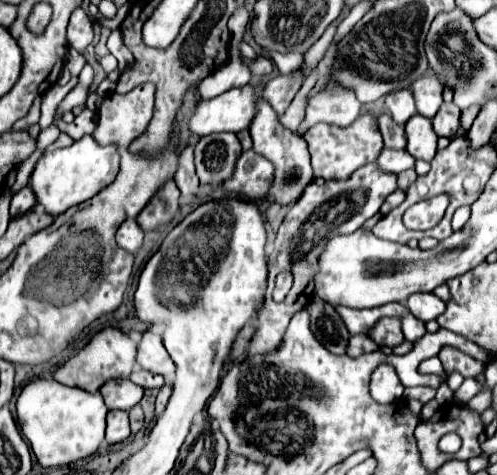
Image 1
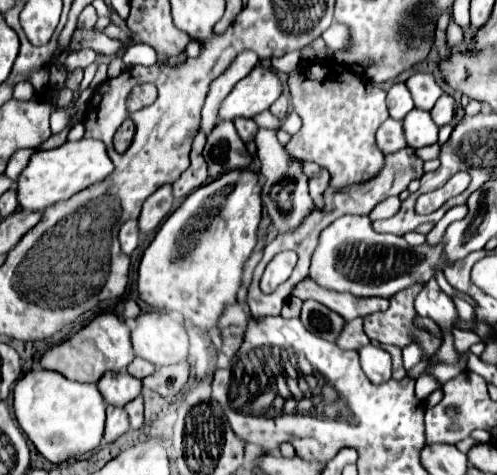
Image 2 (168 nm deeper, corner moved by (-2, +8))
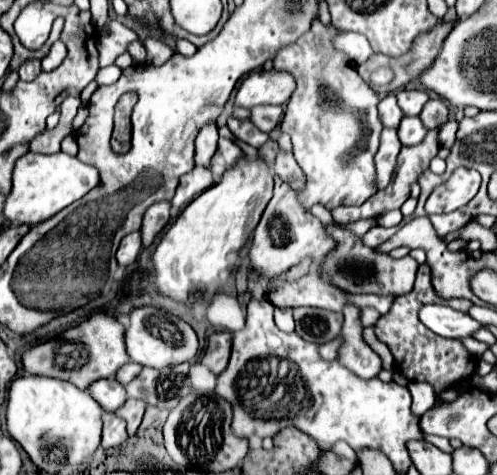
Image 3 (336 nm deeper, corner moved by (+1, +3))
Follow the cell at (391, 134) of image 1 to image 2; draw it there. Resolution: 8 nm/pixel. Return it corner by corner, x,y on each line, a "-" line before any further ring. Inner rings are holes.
388,118
382,122
382,126
378,128
378,134
376,134
376,140
378,140
378,146
384,154
398,152
398,150
408,146
406,138
404,138
402,122
394,120
394,118

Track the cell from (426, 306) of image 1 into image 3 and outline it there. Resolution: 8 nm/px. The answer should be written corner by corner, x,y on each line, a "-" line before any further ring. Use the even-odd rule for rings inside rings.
425,305
419,311
419,317
433,333
449,339
471,337
477,329
481,329
479,321
447,305

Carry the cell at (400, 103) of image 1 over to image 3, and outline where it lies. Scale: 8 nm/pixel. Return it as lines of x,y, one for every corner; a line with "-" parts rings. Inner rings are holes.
395,93
385,95
385,97
379,101
379,117
381,117
383,127
393,127
393,129
399,127
401,119
403,119
403,111
399,109
399,105
397,105
397,101
395,101

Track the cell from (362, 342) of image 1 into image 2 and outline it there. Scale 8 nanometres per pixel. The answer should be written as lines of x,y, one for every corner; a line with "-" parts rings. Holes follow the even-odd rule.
354,318
352,322
346,322
346,326
342,330
342,336
338,336
338,340
336,340
336,344
342,350
358,350
358,348
366,346
368,342
370,340
362,330
362,318

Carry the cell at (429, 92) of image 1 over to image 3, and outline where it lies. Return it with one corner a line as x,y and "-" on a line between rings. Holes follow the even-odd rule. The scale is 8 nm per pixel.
403,89
397,93
397,103
405,115
419,115
427,101
429,95
421,89

